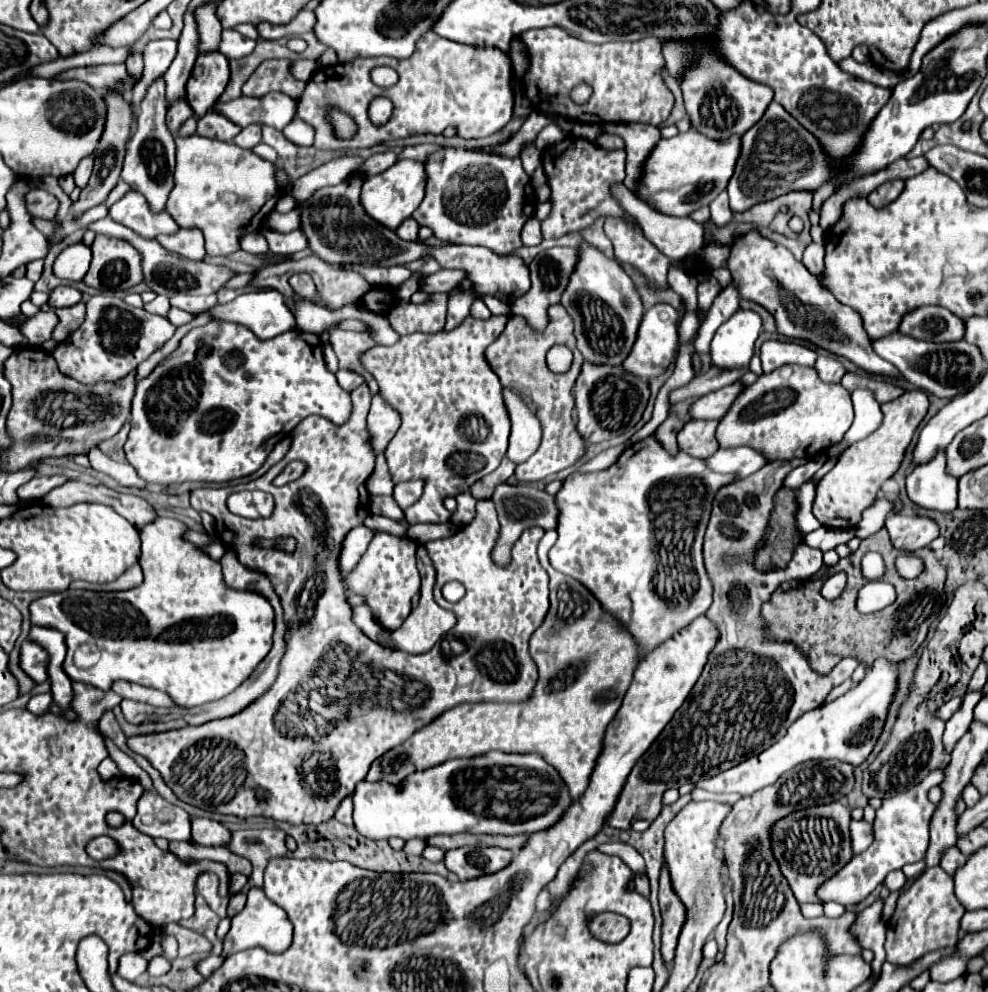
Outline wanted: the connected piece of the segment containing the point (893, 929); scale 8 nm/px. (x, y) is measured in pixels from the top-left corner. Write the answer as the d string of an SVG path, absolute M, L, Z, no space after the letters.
M938 865L926 869L922 877L898 897L896 911L886 923L886 961L894 965L910 965L928 951L956 945L962 915L964 907L954 897L952 877Z

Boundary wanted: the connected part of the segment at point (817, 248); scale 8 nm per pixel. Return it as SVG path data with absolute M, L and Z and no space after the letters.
M810 243L810 245L804 249L802 263L808 267L808 271L812 271L814 275L820 275L822 267L824 267L822 261L824 261L824 245Z

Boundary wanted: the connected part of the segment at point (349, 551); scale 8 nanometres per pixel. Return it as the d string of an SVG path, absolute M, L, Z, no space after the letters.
M354 527L346 537L344 537L344 543L342 543L342 551L338 555L338 567L340 567L340 573L350 573L358 559L362 557L362 553L366 551L370 539L372 539L374 531L372 529L366 529L366 527Z

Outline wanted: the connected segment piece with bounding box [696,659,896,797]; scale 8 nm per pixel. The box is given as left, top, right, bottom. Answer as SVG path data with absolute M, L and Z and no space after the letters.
M878 659L874 663L874 667L866 673L866 677L856 687L846 691L836 701L804 713L800 719L796 719L790 725L788 733L778 743L774 743L770 749L746 759L744 763L720 773L712 779L696 783L696 787L712 791L712 793L738 793L738 795L746 797L746 795L754 795L756 791L776 783L776 779L782 773L786 773L792 767L796 767L804 761L810 761L810 759L840 759L840 761L846 761L852 765L860 765L870 755L870 751L884 727L886 711L892 701L894 689L896 689L896 669L886 659Z

